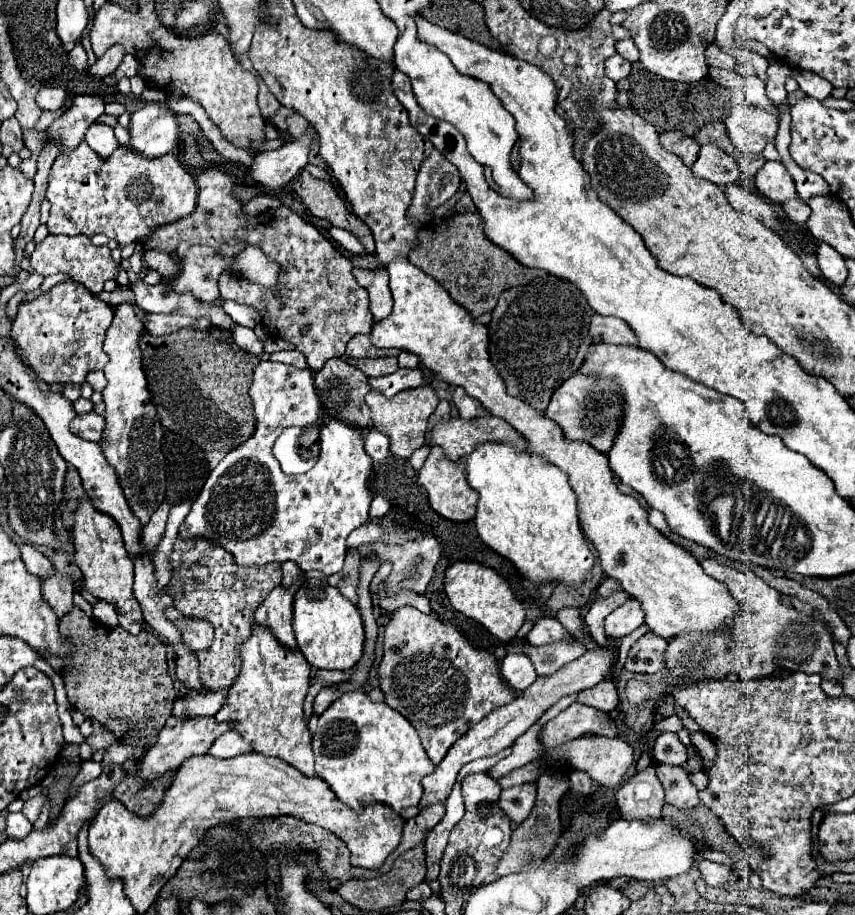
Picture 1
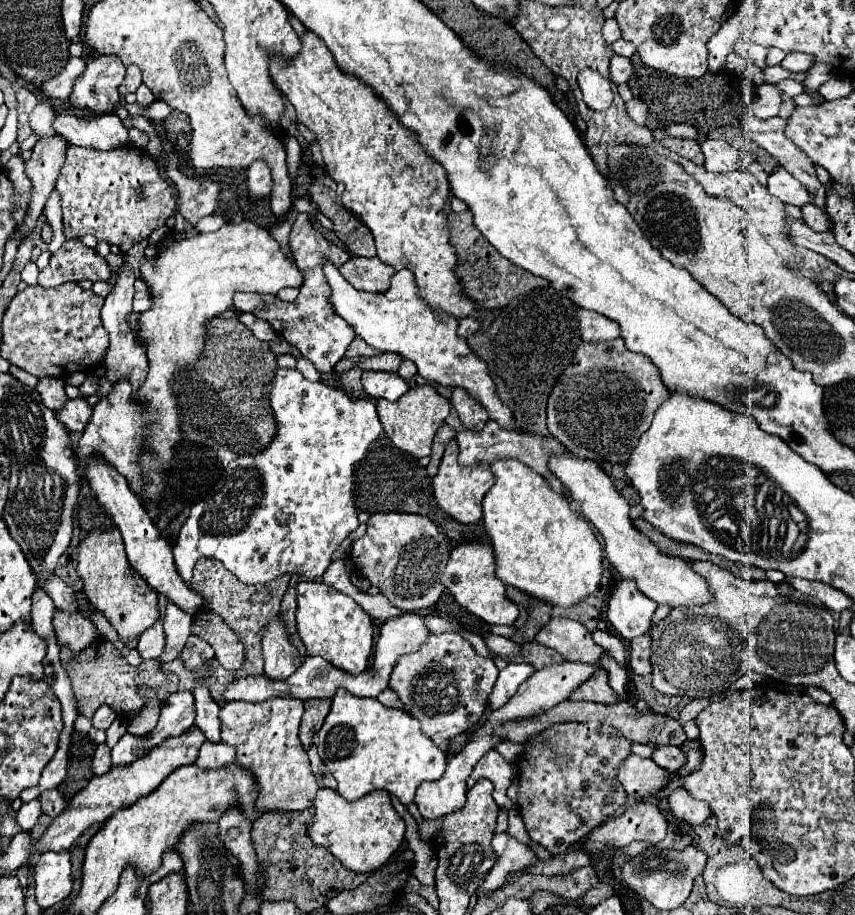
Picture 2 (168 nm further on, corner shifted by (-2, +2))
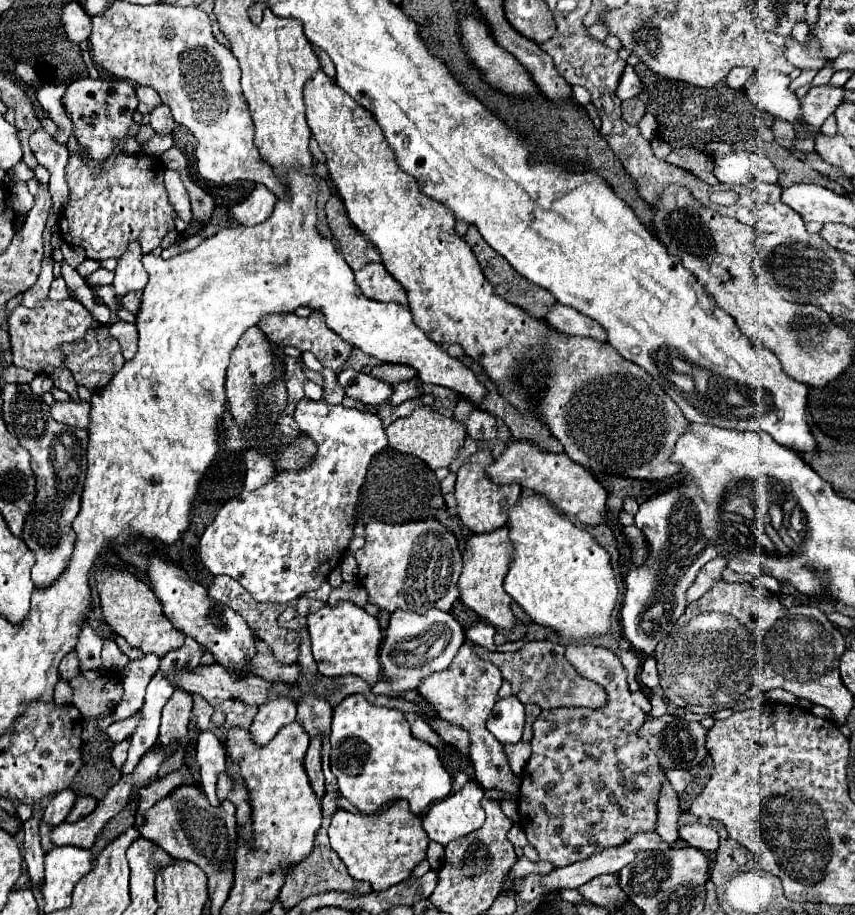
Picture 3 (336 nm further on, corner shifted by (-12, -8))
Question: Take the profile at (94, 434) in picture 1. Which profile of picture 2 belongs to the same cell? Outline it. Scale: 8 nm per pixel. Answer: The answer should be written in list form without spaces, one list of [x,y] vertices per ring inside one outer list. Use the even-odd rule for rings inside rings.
[[[76,398],[76,400],[68,400],[58,412],[56,412],[56,418],[60,422],[64,422],[70,432],[76,432],[76,434],[82,434],[84,426],[88,424],[92,416],[92,406],[84,400],[84,398]]]

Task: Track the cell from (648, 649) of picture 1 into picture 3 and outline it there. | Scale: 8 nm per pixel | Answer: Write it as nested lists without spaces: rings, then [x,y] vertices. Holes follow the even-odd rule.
[[[648,656],[642,664],[642,672],[640,672],[640,682],[646,688],[654,688],[658,686],[658,670],[656,670],[656,660],[654,656]]]

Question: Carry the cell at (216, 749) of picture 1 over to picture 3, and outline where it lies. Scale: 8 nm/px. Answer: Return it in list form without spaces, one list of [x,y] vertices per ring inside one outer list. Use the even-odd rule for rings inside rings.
[[[202,732],[196,742],[196,760],[200,766],[200,786],[212,806],[218,806],[218,796],[216,796],[216,782],[218,776],[226,770],[224,766],[226,750],[220,744],[220,740],[212,732]]]

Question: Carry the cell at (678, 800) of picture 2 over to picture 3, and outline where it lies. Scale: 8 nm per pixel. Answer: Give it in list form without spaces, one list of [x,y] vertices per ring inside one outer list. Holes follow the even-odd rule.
[[[684,824],[680,826],[680,838],[698,850],[706,850],[706,852],[716,852],[718,848],[718,834],[710,824]]]

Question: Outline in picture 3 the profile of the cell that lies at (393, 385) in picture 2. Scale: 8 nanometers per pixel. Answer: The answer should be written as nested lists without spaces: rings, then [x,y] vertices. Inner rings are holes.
[[[352,368],[342,370],[338,376],[338,382],[346,390],[346,396],[358,398],[364,404],[380,406],[382,402],[386,402],[394,394],[392,386],[388,386],[386,382],[380,382],[380,380],[372,378],[370,374],[356,372]]]

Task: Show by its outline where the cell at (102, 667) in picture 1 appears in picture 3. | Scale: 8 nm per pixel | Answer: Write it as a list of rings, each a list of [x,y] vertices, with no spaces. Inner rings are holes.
[[[102,672],[100,680],[88,682],[82,674],[70,678],[72,688],[72,704],[80,710],[82,718],[102,718],[102,714],[110,714],[124,696],[122,680],[112,678],[112,674]]]

